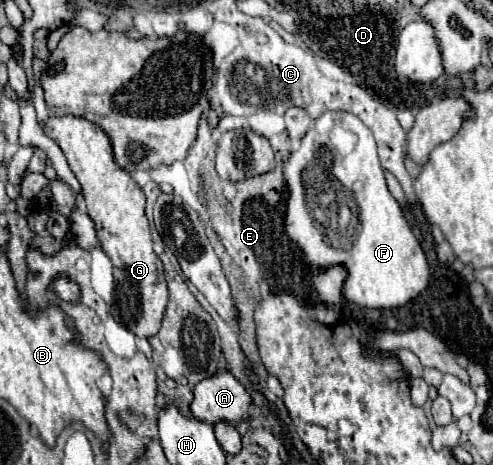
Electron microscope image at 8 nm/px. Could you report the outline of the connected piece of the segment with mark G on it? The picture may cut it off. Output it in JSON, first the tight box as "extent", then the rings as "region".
{"extent":[42,116,168,338],"region":[[[50,116],[42,130],[62,148],[70,168],[82,184],[82,194],[86,198],[90,218],[96,224],[100,246],[114,264],[114,298],[122,322],[140,338],[154,336],[160,330],[166,310],[168,288],[162,260],[152,250],[150,226],[144,214],[146,196],[142,188],[134,182],[130,172],[116,164],[108,134],[94,122],[76,116]]]}

